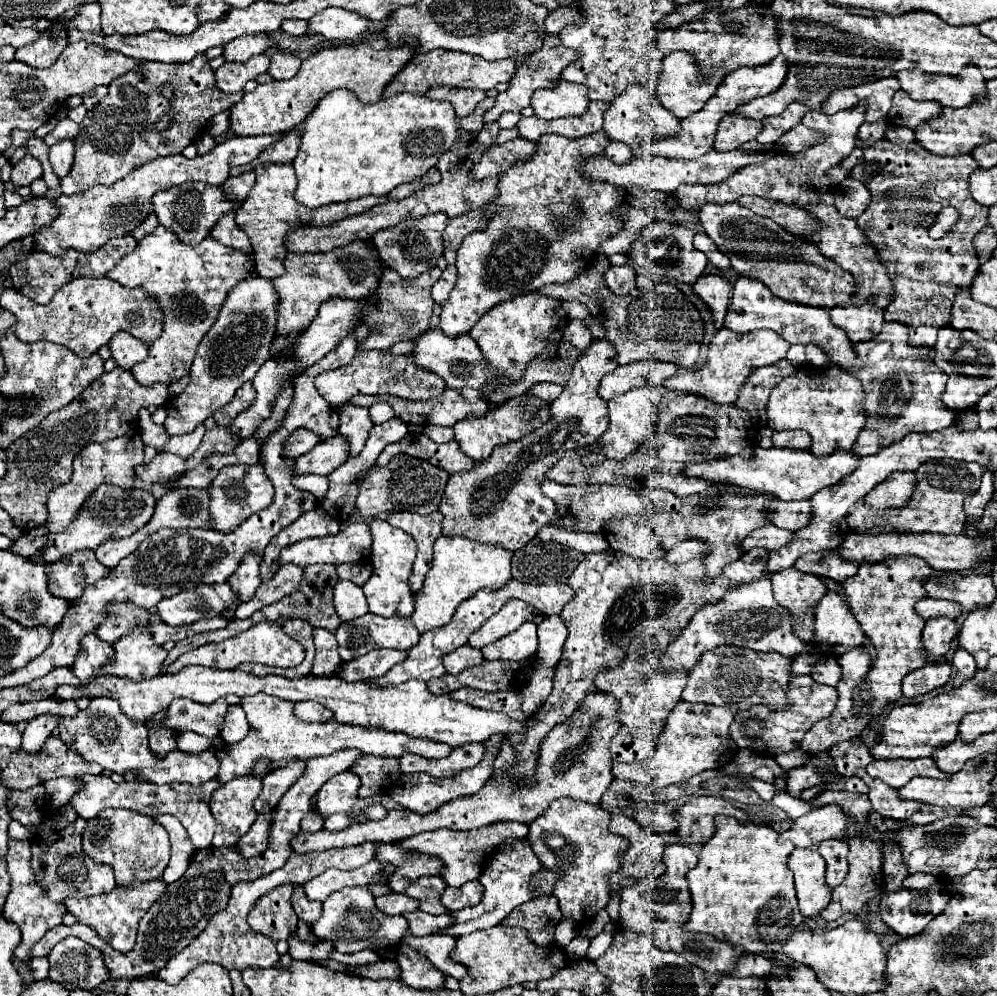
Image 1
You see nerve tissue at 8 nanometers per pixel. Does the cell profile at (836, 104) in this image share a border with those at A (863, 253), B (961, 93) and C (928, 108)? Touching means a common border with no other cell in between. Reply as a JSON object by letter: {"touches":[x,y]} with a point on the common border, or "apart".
{"A":{"touches":[845,109]},"B":{"touches":[897,80]},"C":{"touches":[891,104]}}

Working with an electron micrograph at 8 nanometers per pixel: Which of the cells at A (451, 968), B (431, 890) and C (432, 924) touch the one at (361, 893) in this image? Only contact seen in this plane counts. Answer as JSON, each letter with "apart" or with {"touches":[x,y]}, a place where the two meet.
{"A":{"touches":[403,936]},"B":"apart","C":{"touches":[406,920]}}

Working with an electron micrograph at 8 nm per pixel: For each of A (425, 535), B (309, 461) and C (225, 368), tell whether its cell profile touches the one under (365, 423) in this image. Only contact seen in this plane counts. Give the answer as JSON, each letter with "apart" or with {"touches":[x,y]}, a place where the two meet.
{"A":"apart","B":{"touches":[348,442]},"C":"apart"}

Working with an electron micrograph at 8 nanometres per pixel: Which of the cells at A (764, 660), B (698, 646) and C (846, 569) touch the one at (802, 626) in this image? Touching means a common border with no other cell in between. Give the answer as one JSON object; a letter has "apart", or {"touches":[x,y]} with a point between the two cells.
{"A":"apart","B":{"touches":[786,610]},"C":{"touches":[807,573]}}

